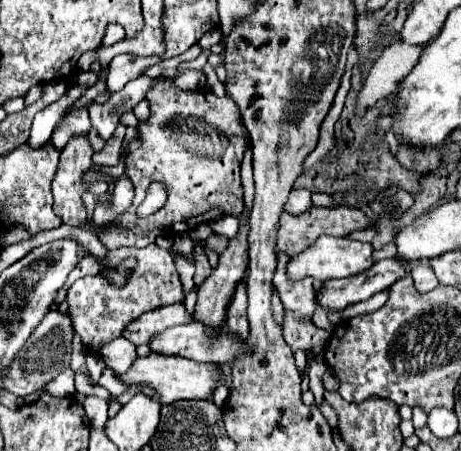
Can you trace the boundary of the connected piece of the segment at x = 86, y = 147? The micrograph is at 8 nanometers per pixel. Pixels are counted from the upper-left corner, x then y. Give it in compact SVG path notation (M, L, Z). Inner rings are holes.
M73 138L61 152L61 158L59 158L59 168L57 168L57 174L53 178L53 210L55 214L63 220L63 224L69 224L69 226L81 226L85 220L87 220L87 212L83 208L83 200L81 196L85 192L91 192L91 194L99 194L99 192L105 192L109 186L105 182L87 182L83 180L85 172L91 170L93 162L91 162L91 156L93 156L93 148L89 144L87 138Z

